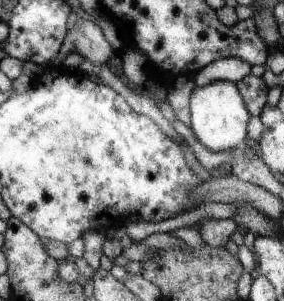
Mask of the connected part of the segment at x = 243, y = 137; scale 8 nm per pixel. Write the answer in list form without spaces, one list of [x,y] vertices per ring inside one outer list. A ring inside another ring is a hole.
[[[216,80],[205,86],[195,86],[189,99],[192,133],[205,148],[225,152],[248,141],[246,126],[250,119],[248,104],[234,82]]]

